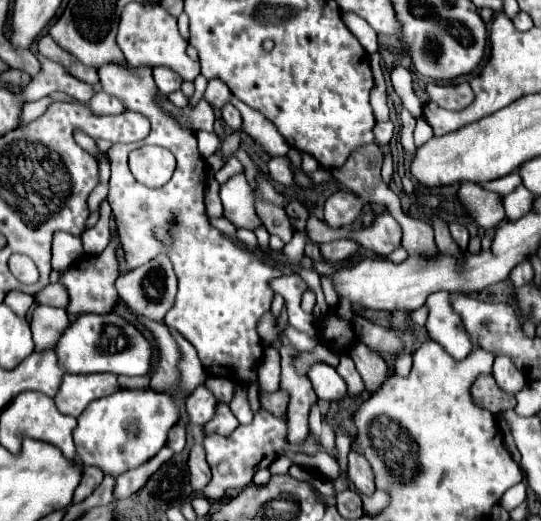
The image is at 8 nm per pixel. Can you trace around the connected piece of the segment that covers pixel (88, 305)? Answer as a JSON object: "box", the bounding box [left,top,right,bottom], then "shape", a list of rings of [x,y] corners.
{"box":[60,239,120,317],"shape":[[[112,239],[110,247],[106,247],[104,253],[94,255],[94,257],[82,257],[78,263],[70,265],[60,273],[60,283],[68,291],[68,305],[66,311],[70,317],[78,317],[82,313],[112,313],[116,303],[118,303],[118,293],[114,289],[114,281],[120,275],[120,265],[116,257],[116,239]]]}

